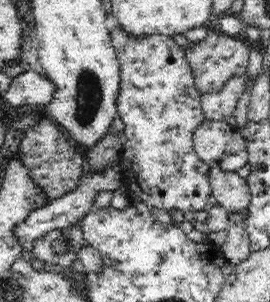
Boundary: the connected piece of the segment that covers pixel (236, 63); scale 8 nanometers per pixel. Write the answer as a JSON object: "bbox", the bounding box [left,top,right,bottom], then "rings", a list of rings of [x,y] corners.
{"bbox":[183,31,251,94],"rings":[[[211,31],[203,42],[190,43],[183,47],[184,56],[191,67],[192,82],[201,94],[217,93],[230,78],[245,76],[250,50],[251,48],[245,46],[236,36]]]}

